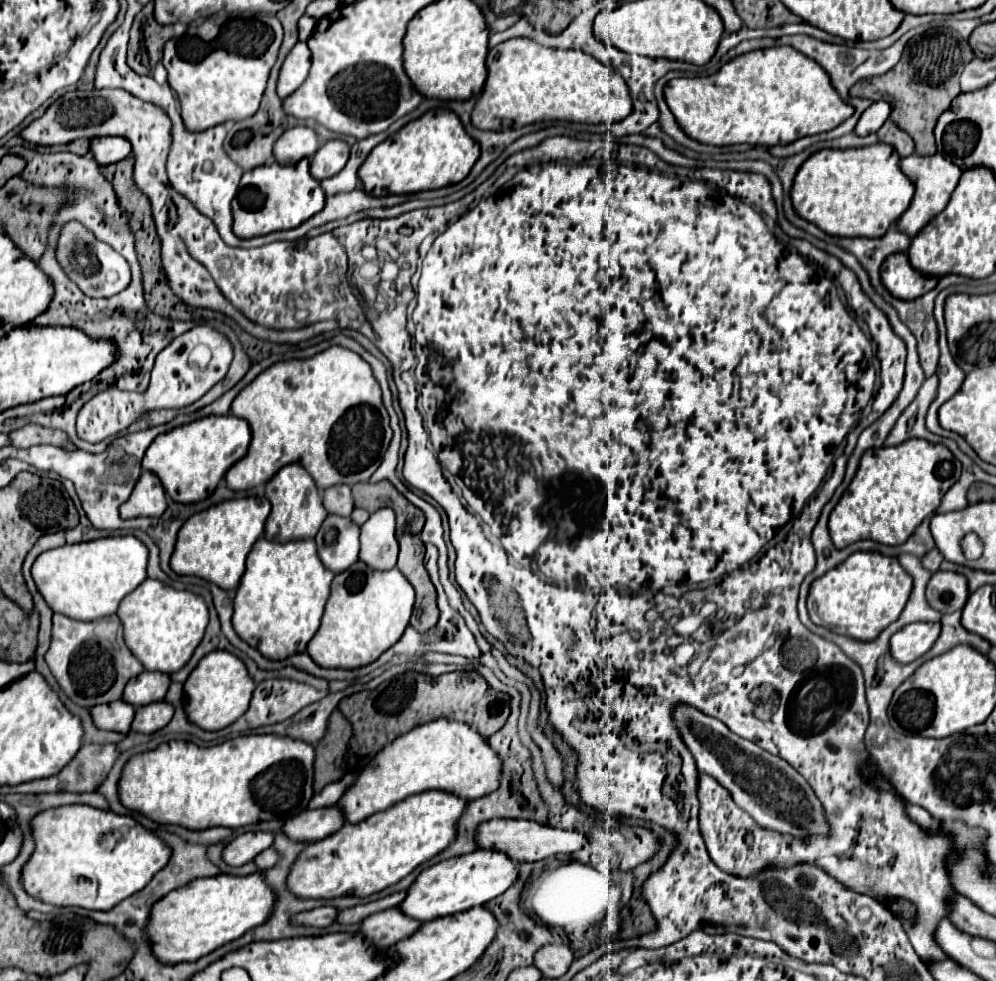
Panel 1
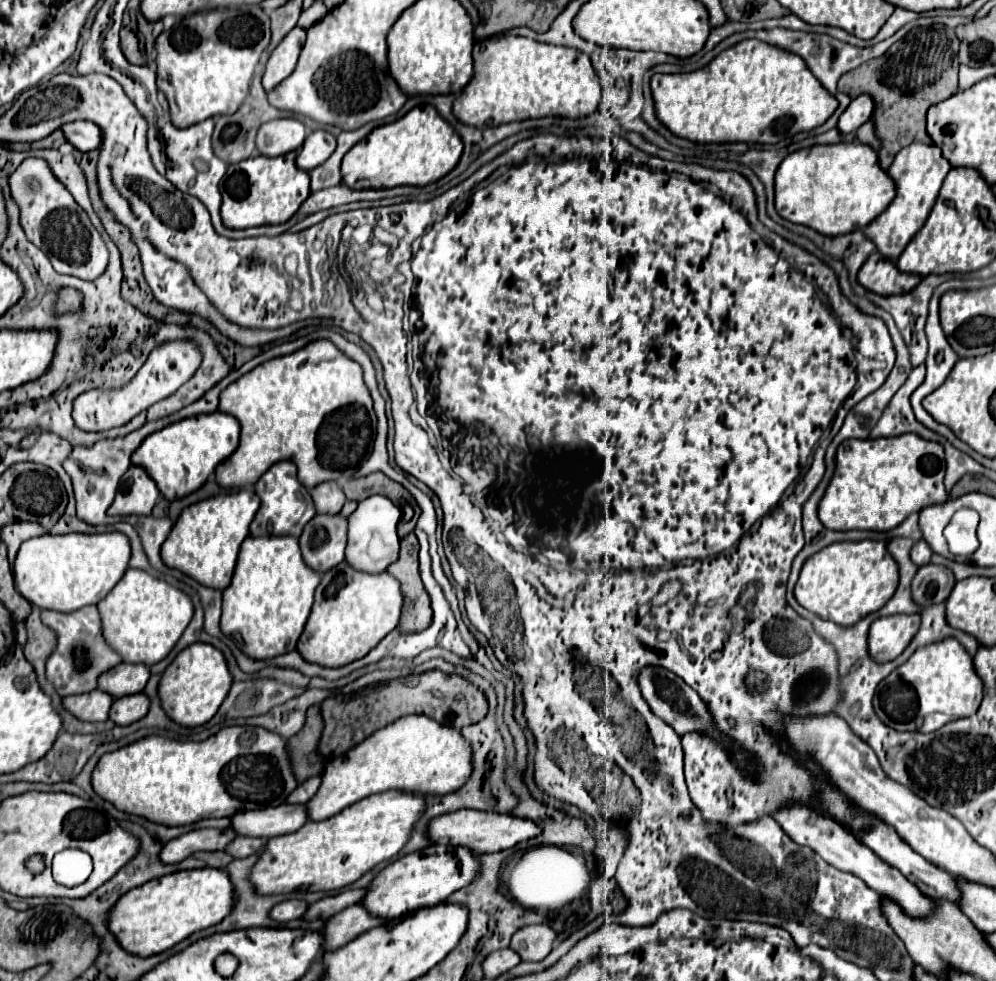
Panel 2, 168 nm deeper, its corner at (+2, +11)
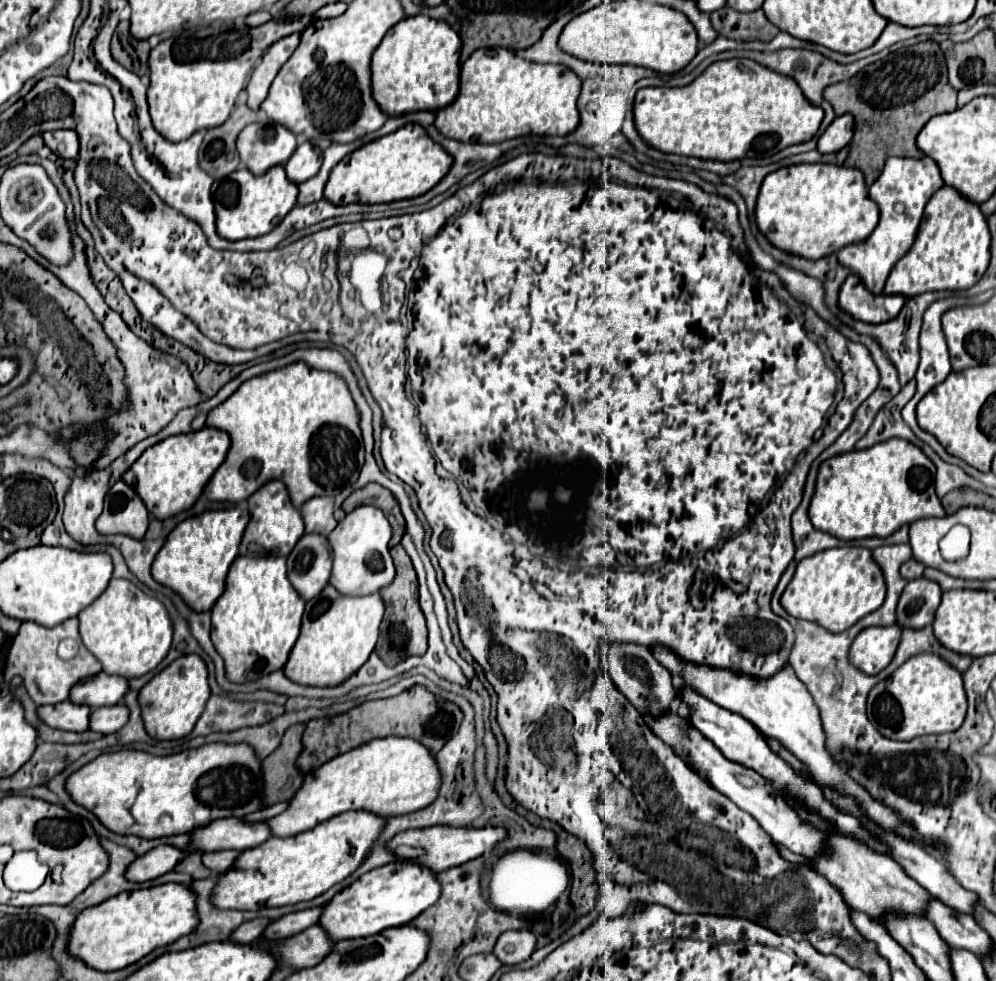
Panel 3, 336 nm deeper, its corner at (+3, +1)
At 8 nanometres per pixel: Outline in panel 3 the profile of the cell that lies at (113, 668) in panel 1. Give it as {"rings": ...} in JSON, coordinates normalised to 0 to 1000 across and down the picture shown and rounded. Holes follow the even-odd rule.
{"rings":[[[67,631],[65,635],[57,637],[57,639],[43,639],[35,633],[25,633],[9,662],[9,670],[7,670],[7,680],[5,680],[5,692],[11,692],[15,688],[19,688],[25,694],[25,700],[31,708],[31,713],[37,719],[55,719],[61,715],[67,715],[71,710],[71,702],[73,698],[77,698],[79,694],[93,690],[95,686],[101,686],[103,680],[101,676],[87,664],[87,660],[81,655],[81,647],[79,647],[79,631]],[[73,649],[75,653],[79,653],[79,668],[73,670],[71,674],[63,674],[57,668],[57,660],[63,651]]]}

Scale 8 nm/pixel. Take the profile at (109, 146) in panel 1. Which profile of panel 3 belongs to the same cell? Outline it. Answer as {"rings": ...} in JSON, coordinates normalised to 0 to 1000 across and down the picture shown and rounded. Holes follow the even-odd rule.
{"rings":[[[47,134],[43,136],[45,148],[63,162],[79,160],[79,140],[75,134]]]}

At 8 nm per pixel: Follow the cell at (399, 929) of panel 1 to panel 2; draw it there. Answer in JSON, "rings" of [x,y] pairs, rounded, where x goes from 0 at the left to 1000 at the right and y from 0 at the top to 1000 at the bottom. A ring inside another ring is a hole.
{"rings":[[[361,920],[347,925],[345,929],[337,931],[335,935],[331,935],[325,941],[323,953],[325,953],[325,961],[329,961],[329,969],[339,967],[343,963],[347,963],[349,959],[353,959],[355,955],[359,955],[361,951],[386,943],[384,937],[373,935]]]}

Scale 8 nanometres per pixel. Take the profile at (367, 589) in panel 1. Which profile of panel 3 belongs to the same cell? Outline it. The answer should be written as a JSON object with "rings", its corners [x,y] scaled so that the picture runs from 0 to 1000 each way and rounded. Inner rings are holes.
{"rings":[[[328,596],[318,609],[306,617],[300,653],[284,684],[300,698],[340,698],[352,690],[364,674],[374,666],[381,651],[381,637],[387,627],[387,613],[383,604],[366,609],[350,609]]]}

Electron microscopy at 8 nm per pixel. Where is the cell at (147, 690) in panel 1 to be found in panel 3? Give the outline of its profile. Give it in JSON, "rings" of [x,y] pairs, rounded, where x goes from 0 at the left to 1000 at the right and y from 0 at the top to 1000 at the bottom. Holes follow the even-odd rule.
{"rings":[[[99,686],[75,698],[75,702],[71,704],[71,715],[79,719],[89,719],[91,723],[117,719],[128,708],[128,702],[130,702],[130,694],[126,690]]]}

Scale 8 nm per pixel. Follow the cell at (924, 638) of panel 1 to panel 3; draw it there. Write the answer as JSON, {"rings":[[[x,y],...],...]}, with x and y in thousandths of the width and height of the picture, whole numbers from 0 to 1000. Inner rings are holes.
{"rings":[[[870,639],[854,657],[854,676],[870,688],[887,684],[899,670],[907,639]]]}

